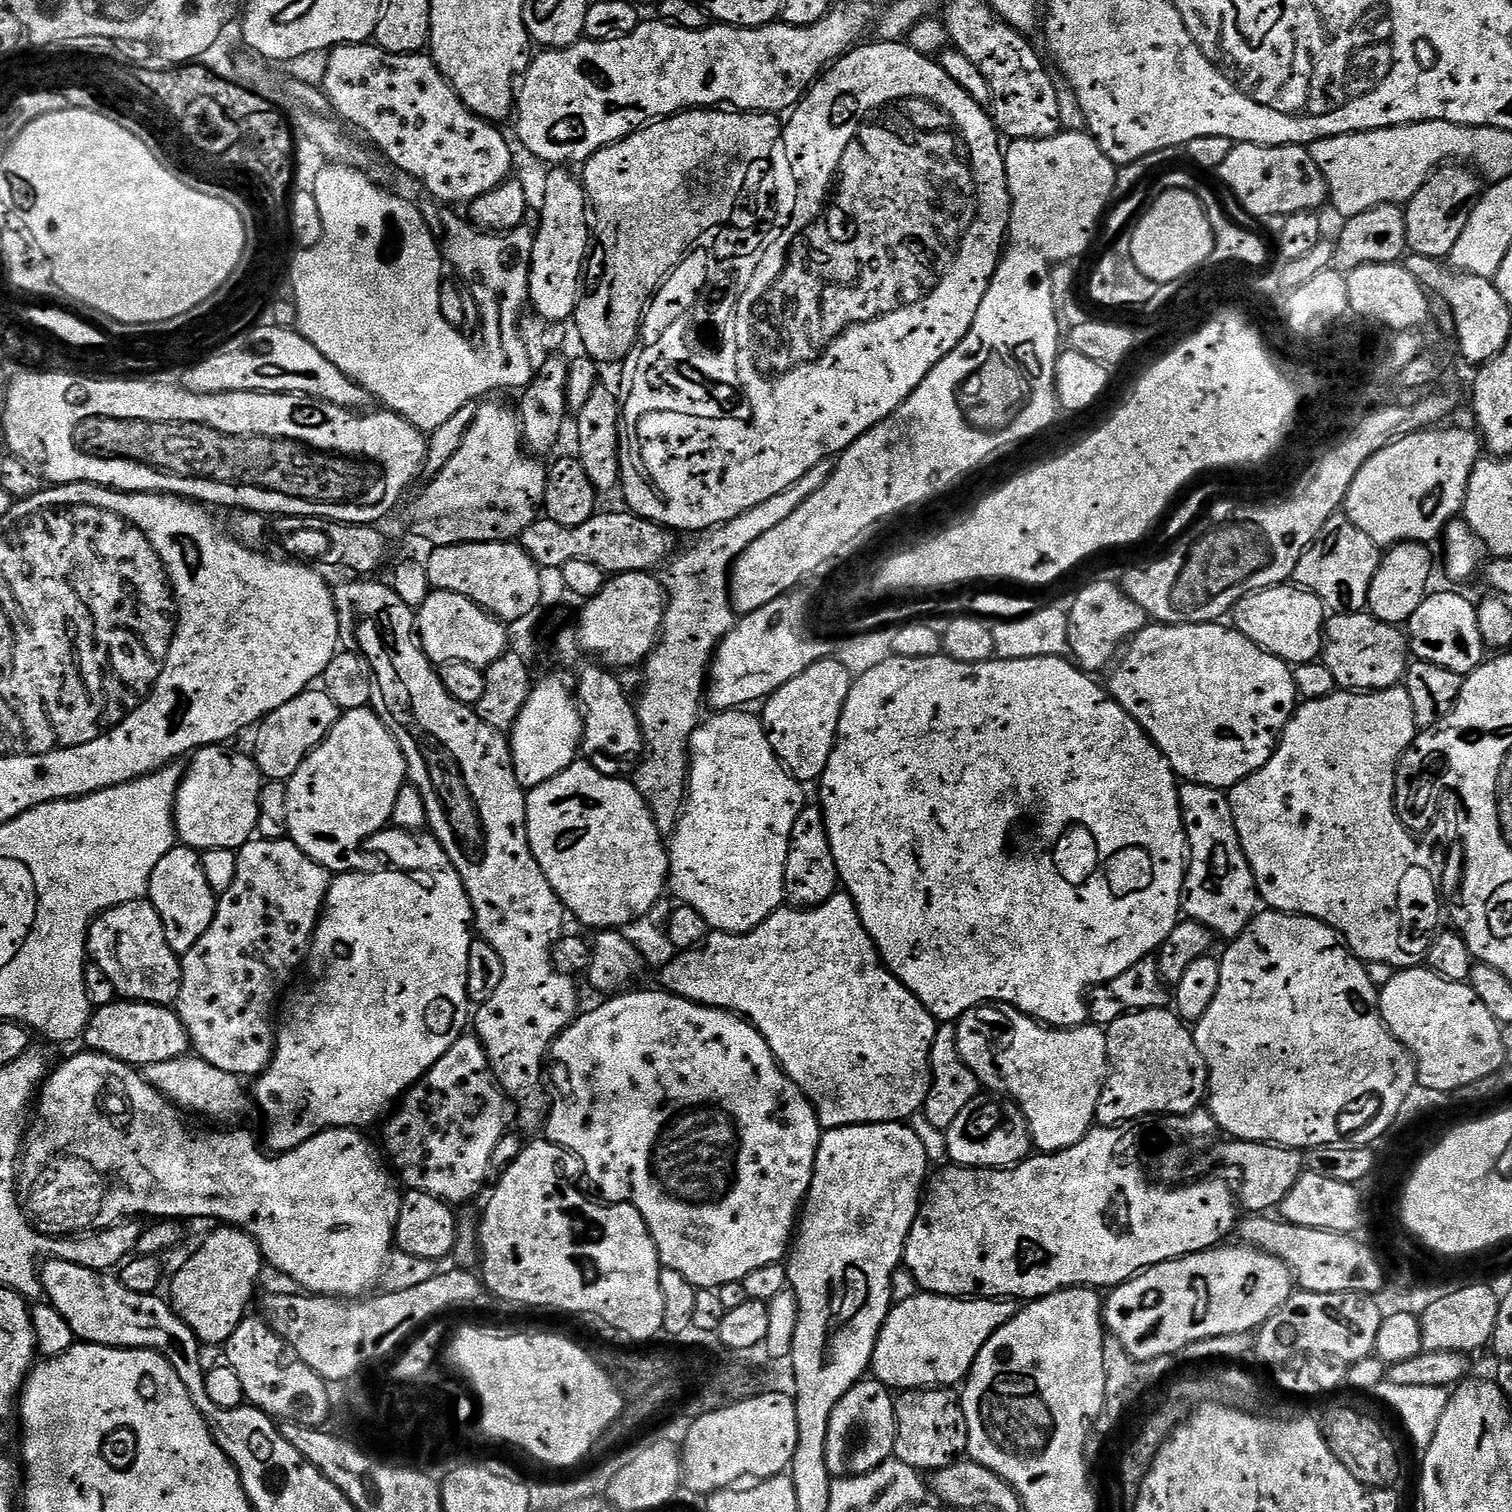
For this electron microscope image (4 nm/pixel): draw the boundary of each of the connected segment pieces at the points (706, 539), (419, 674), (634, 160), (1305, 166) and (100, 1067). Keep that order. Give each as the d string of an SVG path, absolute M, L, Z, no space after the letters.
M829 458L818 462L818 466L810 466L810 470L806 470L794 486L786 486L782 494L766 498L766 502L738 514L738 518L693 539L696 541L681 552L679 549L663 569L662 587L666 593L664 627L656 647L643 665L644 693L636 704L647 755L634 775L636 789L656 817L661 834L675 829L678 813L684 807L690 763L688 738L702 723L700 700L702 704L706 696L706 677L712 657L738 619L728 595L731 568L755 540L766 534L766 530L774 530L778 522L786 522L786 518L790 518L790 514L794 514L810 494L822 490L836 465L837 461Z
M352 578L349 584L336 584L334 595L336 597L336 616L340 619L338 635L341 645L347 651L357 652L368 664L368 669L372 672L372 702L371 707L374 709L380 721L388 727L392 737L400 743L401 750L404 751L404 761L408 764L408 775L411 783L422 794L422 802L428 811L428 828L434 837L435 843L444 847L446 854L452 860L452 864L458 870L458 874L464 883L466 894L472 903L472 914L474 917L474 928L478 933L479 939L484 940L494 950L498 952L502 960L502 982L499 983L498 990L491 995L490 1000L479 1005L474 1012L474 1035L484 1048L484 1053L488 1055L488 1067L492 1070L492 1078L499 1084L504 1095L508 1097L513 1105L516 1104L521 1108L520 1124L524 1128L541 1127L542 1124L542 1108L540 1112L540 1071L544 1068L544 1059L547 1061L550 1056L552 1043L560 1037L564 1029L576 1019L580 1004L580 992L576 989L576 984L571 975L558 970L558 965L552 961L552 949L556 946L556 941L560 939L564 928L564 916L566 917L566 909L564 903L556 896L556 891L550 886L550 882L546 878L546 874L542 874L542 870L538 866L538 862L534 858L534 854L528 845L528 823L526 822L526 802L528 801L525 789L520 787L518 778L514 774L514 766L512 765L512 745L509 737L505 733L494 730L490 726L486 726L486 722L482 722L482 718L478 718L478 714L469 705L458 702L448 691L446 686L440 680L440 673L434 667L424 649L420 647L418 633L416 631L416 612L410 606L406 606L406 602L402 602L402 598L396 593L396 589L387 583L379 584L376 578Z
M723 107L715 108L689 108L687 112L678 112L675 116L666 116L659 120L652 121L651 124L645 124L644 127L631 132L626 138L622 138L613 144L607 144L604 148L599 148L591 158L585 160L582 165L582 183L585 193L588 197L588 203L592 213L592 234L595 246L588 259L585 261L585 271L587 273L595 272L596 280L592 284L592 288L588 289L581 295L580 300L576 304L574 313L574 325L582 343L584 343L583 355L596 362L597 365L604 364L619 365L623 362L631 352L633 341L638 337L639 326L643 321L643 315L647 311L647 306L655 295L656 290L665 283L667 277L672 273L673 269L681 263L683 258L683 250L687 248L688 243L696 238L708 228L711 224L716 224L723 217L728 216L728 210L731 208L729 199L717 200L715 197L699 197L698 194L689 195L689 189L694 185L697 175L704 167L711 165L713 162L719 161L721 158L728 158L731 152L737 152L737 157L747 158L749 161L756 162L761 158L767 157L769 154L777 151L778 145L782 140L782 120L779 115L770 112L741 112L739 110L725 110Z
M1236 144L1218 169L1220 180L1236 195L1236 200L1255 218L1266 214L1289 216L1295 212L1316 212L1329 203L1328 187L1322 170L1310 158L1307 147L1298 144L1261 148L1259 144Z
M80 1050L77 1056L70 1057L65 1064L60 1064L57 1068L55 1065L51 1069L50 1075L45 1079L38 1093L38 1108L39 1104L40 1121L37 1124L35 1121L31 1125L22 1149L22 1159L18 1165L18 1192L27 1215L41 1229L52 1234L84 1234L80 1232L88 1232L91 1228L112 1228L119 1220L128 1220L131 1216L156 1216L152 1218L163 1218L168 1222L179 1221L181 1219L179 1216L205 1216L208 1220L220 1220L216 1222L241 1228L247 1236L254 1238L267 1267L277 1268L282 1275L289 1276L296 1284L301 1284L304 1287L301 1289L305 1293L337 1298L364 1298L373 1291L371 1288L379 1280L381 1283L390 1253L394 1248L402 1192L393 1173L386 1167L381 1153L379 1151L376 1153L372 1149L372 1144L364 1137L367 1135L363 1131L354 1128L331 1128L302 1142L302 1146L273 1155L271 1158L256 1149L256 1144L248 1132L228 1132L225 1136L214 1137L212 1141L195 1140L188 1133L187 1126L176 1117L177 1109L151 1084L146 1083L143 1075L133 1065L103 1056L100 1052L87 1050Z

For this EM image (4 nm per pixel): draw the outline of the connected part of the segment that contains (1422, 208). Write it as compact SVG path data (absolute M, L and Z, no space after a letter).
M1452 162L1437 168L1424 183L1422 190L1418 190L1418 194L1414 194L1414 198L1408 201L1403 209L1407 251L1414 256L1425 256L1438 261L1451 257L1455 243L1466 227L1464 218L1452 220L1452 212L1458 211L1459 208L1467 209L1481 192L1481 177L1471 167Z

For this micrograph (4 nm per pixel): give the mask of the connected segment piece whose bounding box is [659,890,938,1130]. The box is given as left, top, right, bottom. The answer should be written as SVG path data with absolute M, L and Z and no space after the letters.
M837 891L825 904L816 908L781 906L754 930L742 933L713 931L703 946L680 950L675 955L661 970L659 987L674 996L693 1000L695 1004L705 1004L707 1008L723 1008L726 1012L735 1012L753 1024L758 1034L766 1038L780 1069L804 1091L804 1096L812 1103L812 1109L820 1119L821 1129L845 1128L855 1124L898 1124L911 1121L912 1116L923 1109L932 1085L932 1043L936 1037L938 1021L928 1013L926 1006L922 1006L917 996L885 968L880 951L862 926L856 904L847 892Z

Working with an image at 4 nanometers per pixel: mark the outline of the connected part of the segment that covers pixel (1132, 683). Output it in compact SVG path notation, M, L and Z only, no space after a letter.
M1149 623L1123 649L1106 687L1155 742L1181 781L1230 790L1270 762L1284 728L1292 721L1298 697L1292 668L1225 624Z

